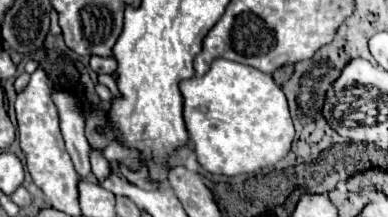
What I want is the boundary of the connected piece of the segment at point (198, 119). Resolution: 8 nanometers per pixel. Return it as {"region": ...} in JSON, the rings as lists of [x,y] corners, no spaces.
{"region":[[[217,58],[209,72],[203,76],[193,76],[179,84],[183,96],[183,118],[189,132],[189,138],[195,146],[197,162],[211,174],[223,176],[239,176],[253,174],[261,168],[273,166],[279,162],[291,148],[291,140],[295,136],[291,114],[287,108],[287,98],[281,88],[273,82],[271,74],[263,74],[257,68],[237,64],[231,60]]]}

